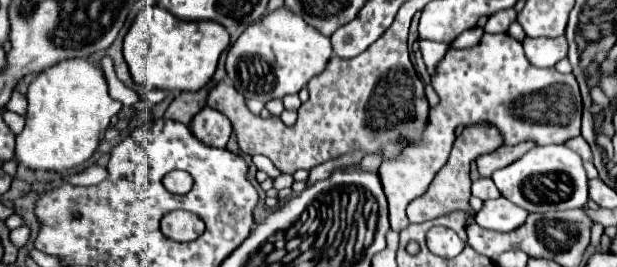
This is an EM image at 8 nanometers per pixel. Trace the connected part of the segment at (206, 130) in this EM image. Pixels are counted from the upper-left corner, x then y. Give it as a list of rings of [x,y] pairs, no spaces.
[[[205,107],[191,121],[191,131],[205,145],[225,147],[231,137],[231,123],[223,113],[215,111],[211,107]]]

